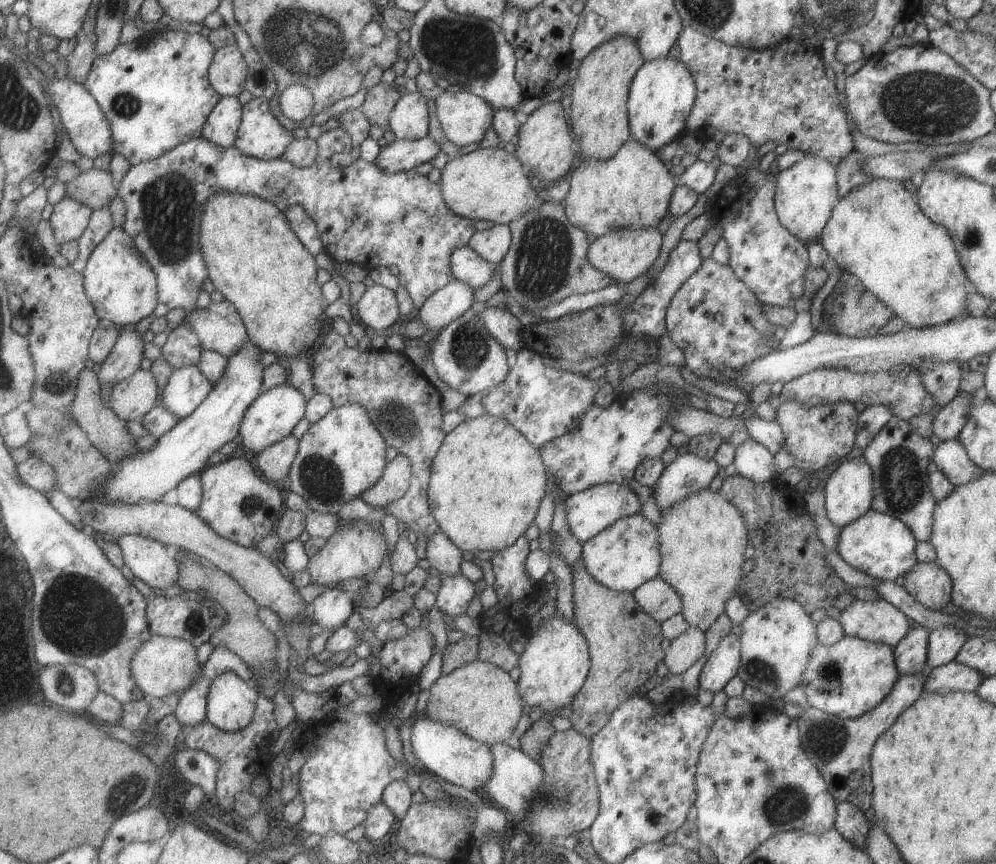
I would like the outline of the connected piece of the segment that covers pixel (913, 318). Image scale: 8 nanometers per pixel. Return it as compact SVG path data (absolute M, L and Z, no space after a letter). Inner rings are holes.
M872 178L869 182L853 187L848 193L839 198L831 209L830 217L822 228L819 243L827 251L827 254L835 260L845 277L858 280L876 299L886 304L892 310L894 316L898 316L905 322L905 327L925 328L933 325L943 324L957 317L967 315L964 312L964 304L968 294L975 293L976 288L969 282L963 272L963 267L957 258L953 241L949 233L941 225L933 224L919 208L915 196L903 187L903 181L897 179Z

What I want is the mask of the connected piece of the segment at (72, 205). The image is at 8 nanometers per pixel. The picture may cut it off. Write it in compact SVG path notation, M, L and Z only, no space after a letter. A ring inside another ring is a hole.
M67 196L54 205L49 221L56 242L63 246L81 238L89 226L89 218L93 211L90 206Z

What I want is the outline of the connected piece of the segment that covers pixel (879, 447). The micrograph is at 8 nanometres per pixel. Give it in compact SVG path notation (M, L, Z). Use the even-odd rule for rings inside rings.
M891 416L860 453L872 472L870 508L900 520L919 542L930 539L932 514L937 503L929 490L926 469L932 462L933 449L929 439L917 434L908 420Z

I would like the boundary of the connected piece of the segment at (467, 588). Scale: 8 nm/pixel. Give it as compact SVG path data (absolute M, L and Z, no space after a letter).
M440 575L441 584L434 605L452 618L465 614L469 600L475 596L473 584L463 575Z

